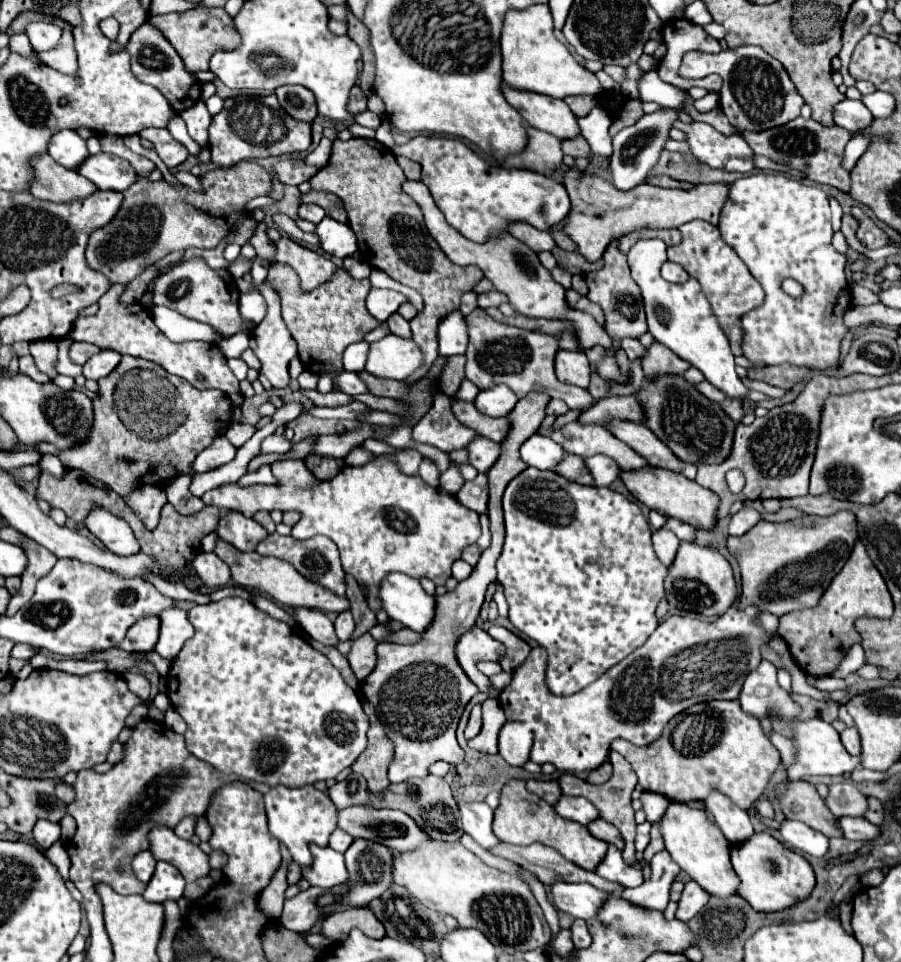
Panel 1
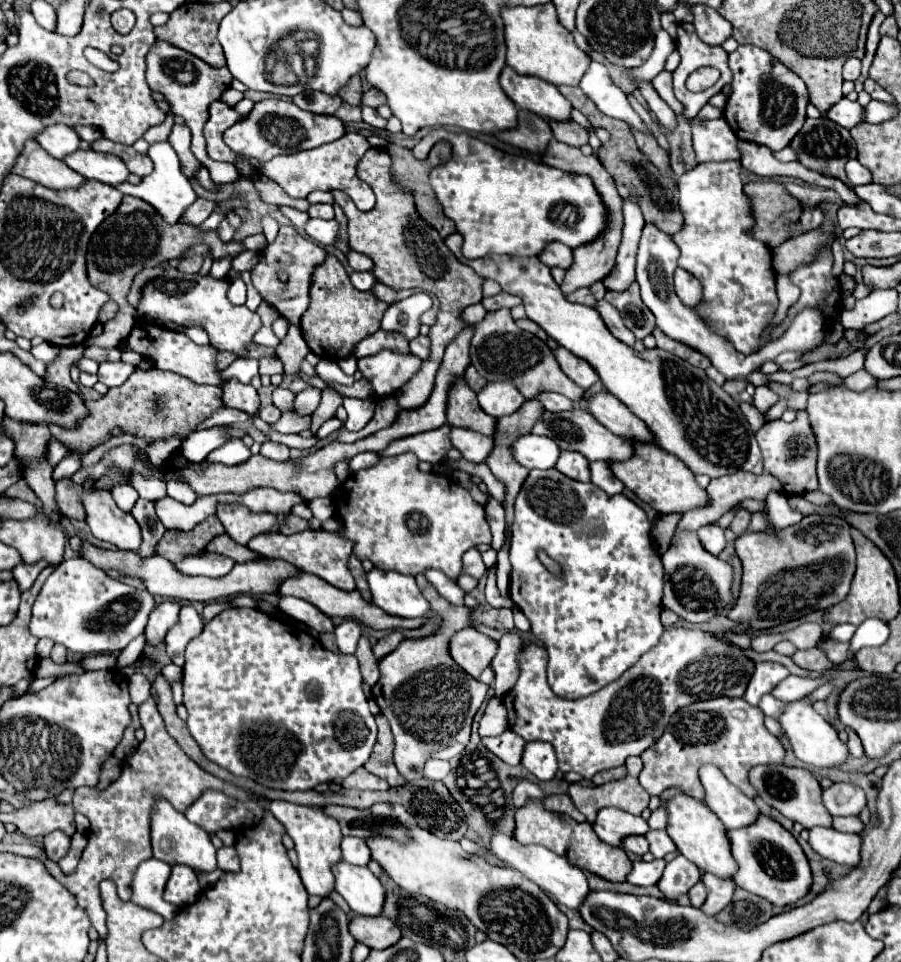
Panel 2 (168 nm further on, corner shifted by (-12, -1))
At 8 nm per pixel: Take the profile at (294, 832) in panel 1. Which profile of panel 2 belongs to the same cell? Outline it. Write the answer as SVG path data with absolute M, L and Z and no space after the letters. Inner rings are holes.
M271 800L269 810L287 828L287 834L295 842L295 850L299 856L299 876L307 892L325 898L333 890L335 882L331 864L341 860L341 838L343 838L341 826L337 824L337 820L327 816L321 806L303 806L287 800Z

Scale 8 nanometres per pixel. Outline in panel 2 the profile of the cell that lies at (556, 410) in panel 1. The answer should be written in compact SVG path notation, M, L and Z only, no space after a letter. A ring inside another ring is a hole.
M543 392L537 400L541 400L541 404L549 410L549 412L563 412L563 410L571 410L573 402L561 394L555 392Z

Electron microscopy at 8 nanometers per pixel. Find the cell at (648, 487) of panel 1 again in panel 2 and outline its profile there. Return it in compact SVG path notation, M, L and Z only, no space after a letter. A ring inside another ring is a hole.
M633 442L635 456L625 462L611 462L613 474L633 490L643 502L655 508L659 514L683 514L693 508L703 508L709 504L709 494L695 482L695 474L677 460L677 456L657 448L655 444L641 444Z

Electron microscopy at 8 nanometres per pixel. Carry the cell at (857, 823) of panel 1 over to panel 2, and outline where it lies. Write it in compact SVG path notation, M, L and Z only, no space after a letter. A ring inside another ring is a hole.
M847 816L847 818L835 818L833 828L839 832L851 832L861 834L865 830L865 824L859 820L859 816Z

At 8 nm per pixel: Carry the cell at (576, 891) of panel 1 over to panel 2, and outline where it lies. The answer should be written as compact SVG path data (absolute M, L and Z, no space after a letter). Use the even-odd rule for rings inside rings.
M493 830L493 834L491 834L491 850L499 858L507 860L515 870L525 874L529 880L539 884L547 894L553 894L563 906L567 906L571 910L577 910L585 902L585 896L591 892L585 874L575 864L571 864L567 860L567 856L559 856L559 854L555 854L555 852L543 848L543 846L523 846L513 836L509 836L509 834L501 832L501 830Z

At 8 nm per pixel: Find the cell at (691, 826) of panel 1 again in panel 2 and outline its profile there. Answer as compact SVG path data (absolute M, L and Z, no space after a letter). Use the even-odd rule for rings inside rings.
M675 796L675 798L667 800L665 808L669 810L667 834L675 842L677 850L687 860L691 860L701 872L709 872L723 880L731 880L737 872L737 862L731 856L727 830L721 824L721 820L717 820L717 816L713 816L713 812L707 806L703 806L701 802L697 802L691 796Z

